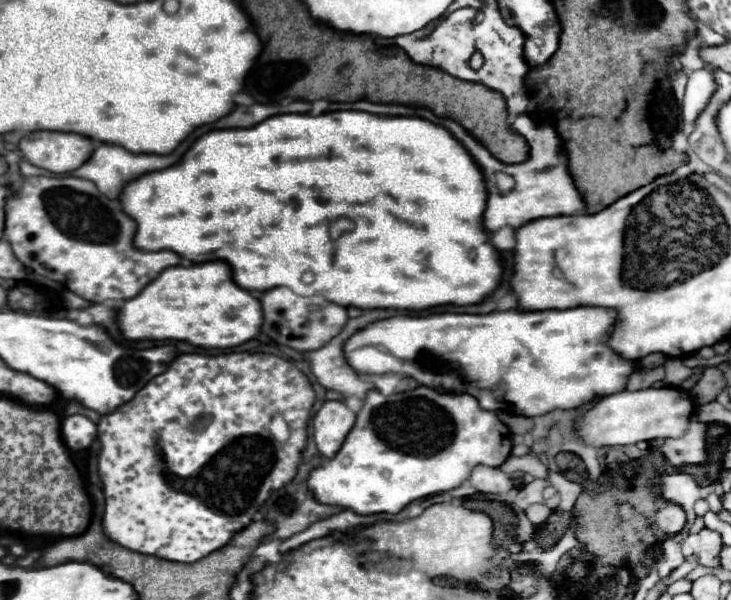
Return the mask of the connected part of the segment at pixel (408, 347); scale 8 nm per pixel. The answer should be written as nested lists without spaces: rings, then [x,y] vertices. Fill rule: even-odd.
[[[571,308],[543,312],[491,312],[491,314],[427,314],[391,316],[357,330],[345,344],[347,364],[357,374],[401,374],[437,392],[467,392],[479,400],[483,410],[509,410],[521,416],[539,416],[555,408],[577,408],[595,396],[607,396],[625,388],[633,362],[623,360],[607,346],[615,312],[605,308]]]

